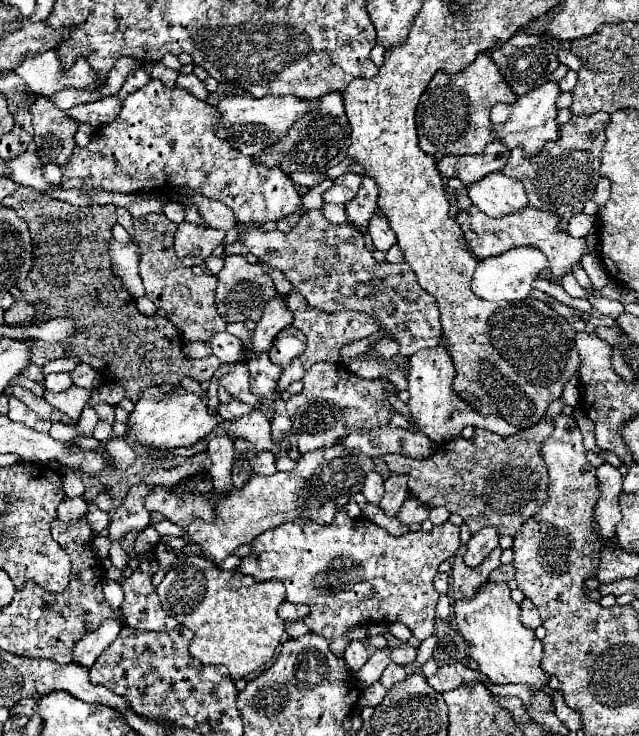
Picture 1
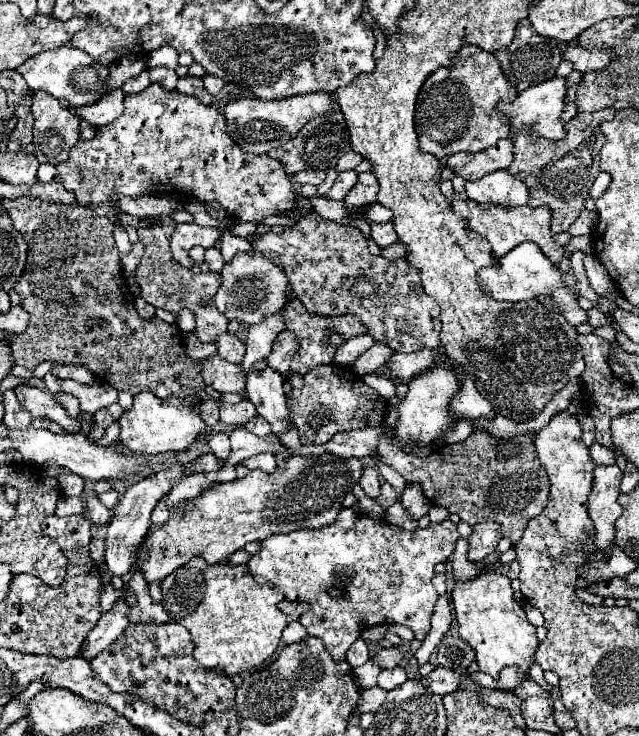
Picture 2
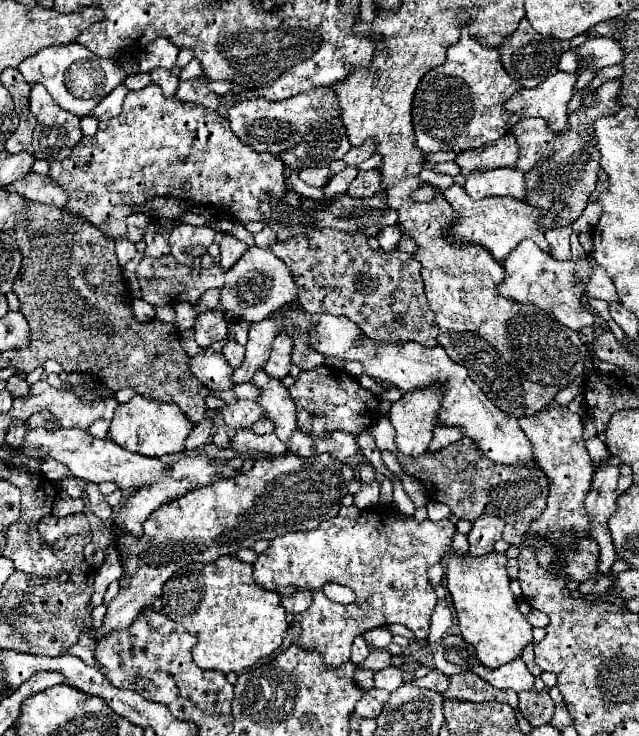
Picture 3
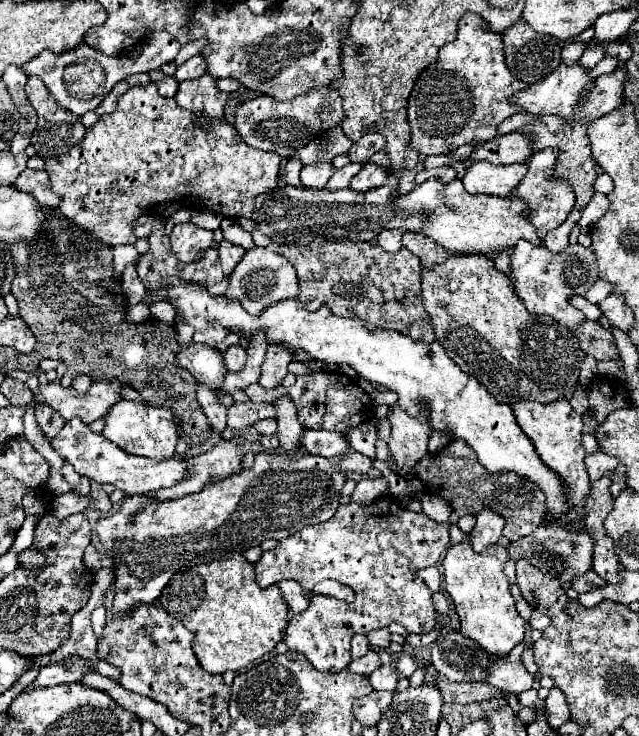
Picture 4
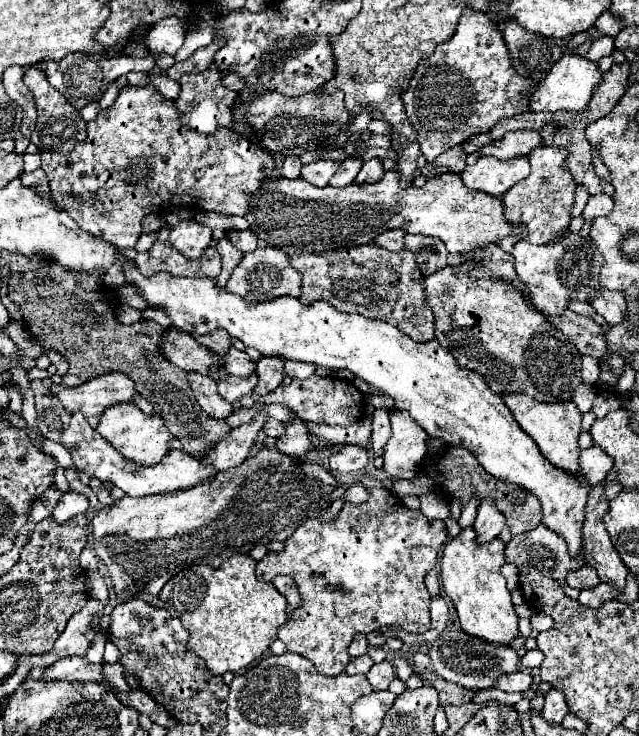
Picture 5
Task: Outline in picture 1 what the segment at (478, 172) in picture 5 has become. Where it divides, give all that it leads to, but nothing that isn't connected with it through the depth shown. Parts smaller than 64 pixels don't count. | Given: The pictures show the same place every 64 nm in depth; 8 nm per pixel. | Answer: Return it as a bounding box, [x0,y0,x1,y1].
[468,172,526,218]

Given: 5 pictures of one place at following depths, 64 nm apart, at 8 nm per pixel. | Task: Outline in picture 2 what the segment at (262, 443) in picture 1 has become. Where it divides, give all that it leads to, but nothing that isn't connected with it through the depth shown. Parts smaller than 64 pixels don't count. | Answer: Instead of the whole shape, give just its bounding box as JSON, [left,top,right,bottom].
[244,416,270,438]

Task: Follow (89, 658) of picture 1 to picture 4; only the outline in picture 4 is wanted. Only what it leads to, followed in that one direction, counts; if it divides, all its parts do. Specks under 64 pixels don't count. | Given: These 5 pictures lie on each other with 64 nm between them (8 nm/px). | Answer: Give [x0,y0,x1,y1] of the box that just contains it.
[98,454,346,622]

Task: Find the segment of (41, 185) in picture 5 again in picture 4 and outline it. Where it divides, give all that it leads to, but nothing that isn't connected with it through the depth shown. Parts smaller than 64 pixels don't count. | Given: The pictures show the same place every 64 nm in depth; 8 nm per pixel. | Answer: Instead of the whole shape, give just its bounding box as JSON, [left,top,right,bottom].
[16,170,62,208]

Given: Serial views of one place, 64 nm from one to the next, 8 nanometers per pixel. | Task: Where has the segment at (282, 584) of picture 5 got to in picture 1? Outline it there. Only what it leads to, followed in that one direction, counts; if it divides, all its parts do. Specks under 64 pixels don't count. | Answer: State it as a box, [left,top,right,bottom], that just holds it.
[278,602,308,622]

